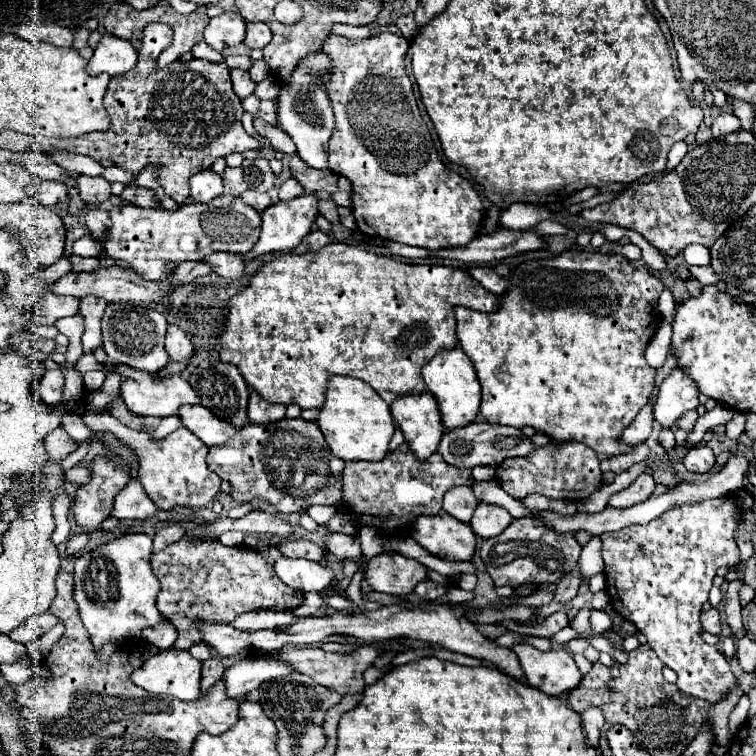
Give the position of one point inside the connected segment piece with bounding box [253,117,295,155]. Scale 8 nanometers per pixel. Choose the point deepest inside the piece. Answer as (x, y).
(275, 135)

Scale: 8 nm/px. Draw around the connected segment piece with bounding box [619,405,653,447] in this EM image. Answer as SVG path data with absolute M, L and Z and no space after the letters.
M645 405L645 409L623 431L623 435L621 435L619 441L635 447L639 443L645 443L645 439L651 435L651 429L653 429L653 411L651 411L651 405Z

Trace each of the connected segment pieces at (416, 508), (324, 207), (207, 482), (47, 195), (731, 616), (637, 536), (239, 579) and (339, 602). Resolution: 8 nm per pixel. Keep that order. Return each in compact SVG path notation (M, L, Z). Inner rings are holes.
M401 443L381 463L347 461L343 469L343 497L341 505L351 511L359 525L381 531L387 539L403 537L411 531L419 515L435 515L441 511L443 493L455 485L473 485L471 469L459 469L449 465L441 453L433 453L429 459L419 461L415 453Z
M319 201L319 213L329 221L329 223L339 223L339 213L337 205L333 201Z
M86 411L81 417L93 432L109 431L135 451L137 461L139 461L137 479L141 481L143 489L153 499L153 503L157 503L161 509L167 511L175 505L199 509L199 507L213 503L213 499L217 497L221 479L205 463L205 455L207 455L209 447L189 429L179 427L165 439L153 439L149 431L129 429L108 412Z
M43 181L37 185L37 191L33 197L45 207L55 207L67 199L67 193L69 193L67 185L59 181Z
M741 579L729 581L727 595L725 595L725 617L727 617L727 623L737 637L745 635L745 629L743 629L743 623L741 623L741 603L739 603L739 597L737 597L741 587L743 587Z
M727 493L717 499L671 507L649 525L629 525L621 531L601 535L607 581L605 591L611 599L611 607L627 621L635 623L635 627L647 637L647 643L657 653L657 657L677 673L677 687L681 691L707 699L711 703L719 701L723 693L727 693L737 683L737 679L733 677L725 655L715 645L707 645L703 641L703 627L699 617L717 569L733 567L741 561L739 547L735 543L735 531L739 527L739 521L743 519L743 513L745 509L737 501L737 497L733 493Z
M181 539L151 557L153 573L161 581L159 591L159 611L171 617L177 627L179 637L173 643L177 649L189 649L193 643L201 641L195 627L197 621L209 623L233 623L233 619L247 611L273 609L287 611L303 603L305 595L299 589L285 585L257 551L247 547L227 547L221 541L195 543Z
M325 595L323 597L323 603L327 607L333 607L333 609L345 609L349 611L353 607L353 601L349 597L341 597L341 595Z

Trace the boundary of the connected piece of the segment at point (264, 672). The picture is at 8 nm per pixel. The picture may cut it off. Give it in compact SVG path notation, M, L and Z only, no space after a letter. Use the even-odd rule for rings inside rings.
M269 655L263 659L239 659L231 669L227 669L227 693L229 697L243 697L255 691L267 679L279 679L291 673L295 673L295 669L289 663L273 657L269 659Z

